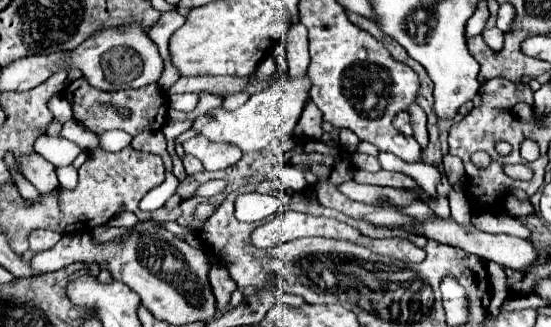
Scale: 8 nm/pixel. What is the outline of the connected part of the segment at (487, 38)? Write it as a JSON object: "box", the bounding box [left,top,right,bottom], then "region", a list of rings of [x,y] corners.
{"box":[482,26,504,53],"region":[[[496,26],[491,29],[485,29],[482,36],[486,44],[495,52],[498,53],[504,43],[504,34]]]}

